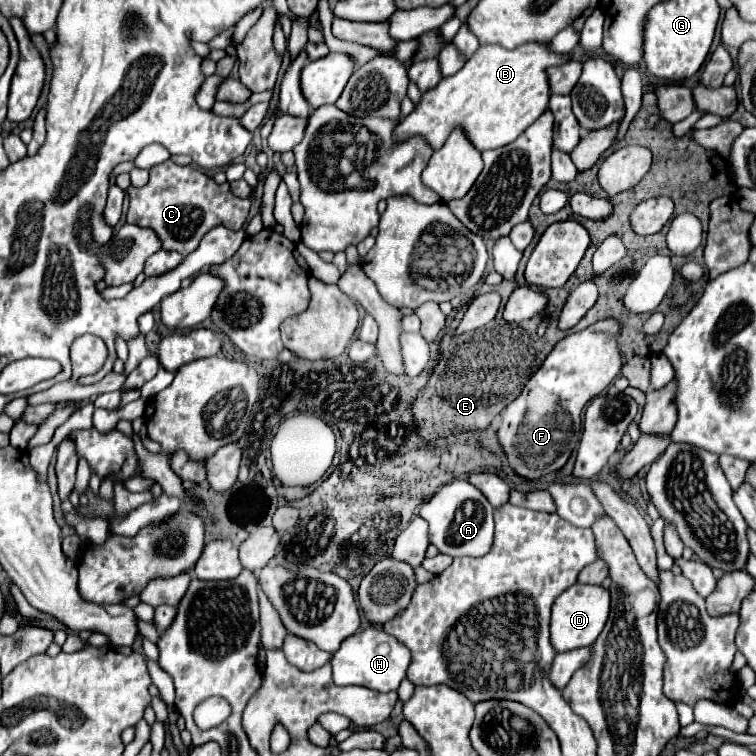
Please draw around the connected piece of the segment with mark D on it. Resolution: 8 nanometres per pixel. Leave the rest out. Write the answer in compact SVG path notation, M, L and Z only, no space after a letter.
M573 584L561 596L557 596L551 608L551 626L549 626L555 652L561 654L575 648L591 646L605 626L605 620L609 616L609 604L611 604L611 596L603 586Z

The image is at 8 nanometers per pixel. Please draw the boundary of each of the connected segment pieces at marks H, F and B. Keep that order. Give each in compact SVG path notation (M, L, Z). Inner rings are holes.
M367 628L359 630L353 636L349 636L341 648L333 654L331 666L333 666L333 680L337 686L365 686L377 692L391 692L397 690L401 680L405 678L405 672L411 664L409 648L405 648L397 638L389 636L383 630Z
M599 320L559 340L521 394L501 412L497 440L515 474L535 480L565 466L581 438L583 408L619 376L621 354L615 342L617 334L619 324L615 320Z
M489 44L479 46L457 74L443 78L435 88L421 94L413 112L397 124L393 140L405 142L415 134L433 150L439 150L449 134L455 128L461 128L479 152L501 148L513 142L547 110L551 92L545 70L567 60L569 56L553 54L545 44L525 44L515 50Z

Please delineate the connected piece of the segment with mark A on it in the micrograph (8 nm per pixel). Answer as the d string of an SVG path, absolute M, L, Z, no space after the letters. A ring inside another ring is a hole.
M453 480L445 484L429 502L423 504L421 518L429 524L429 544L451 558L485 556L493 544L493 506L467 480Z

